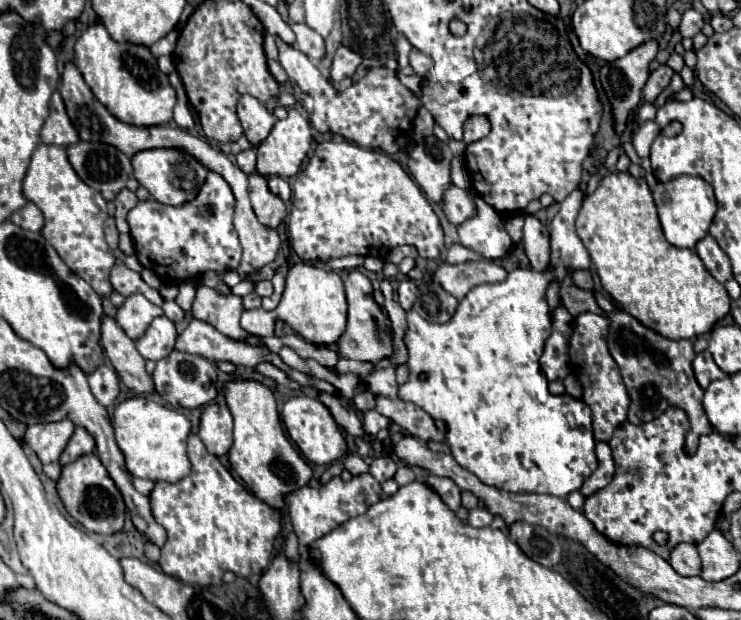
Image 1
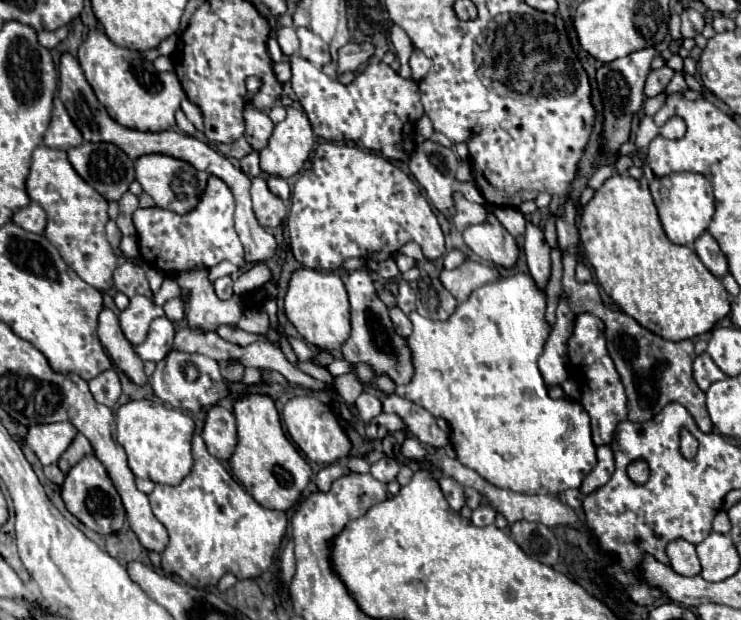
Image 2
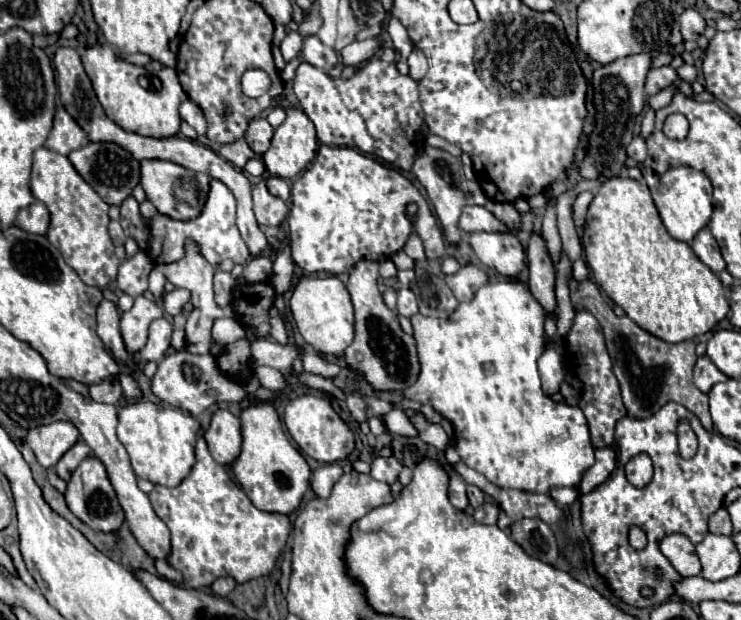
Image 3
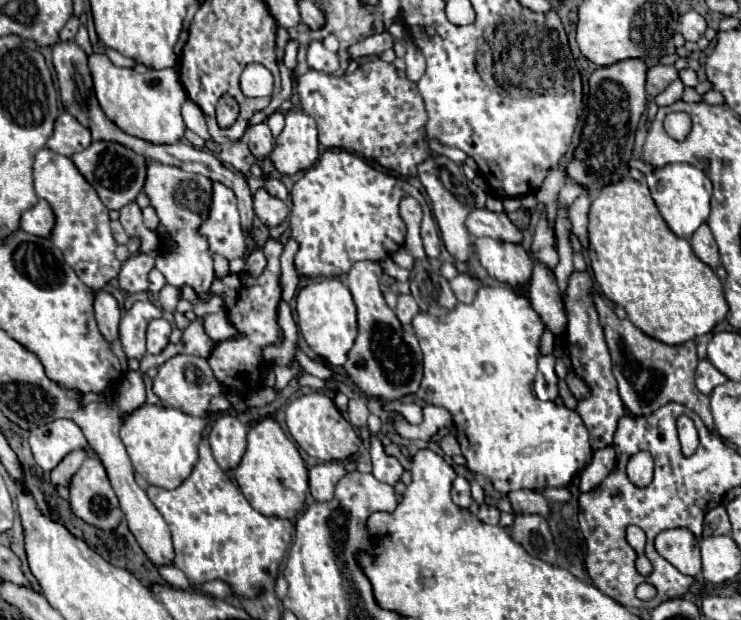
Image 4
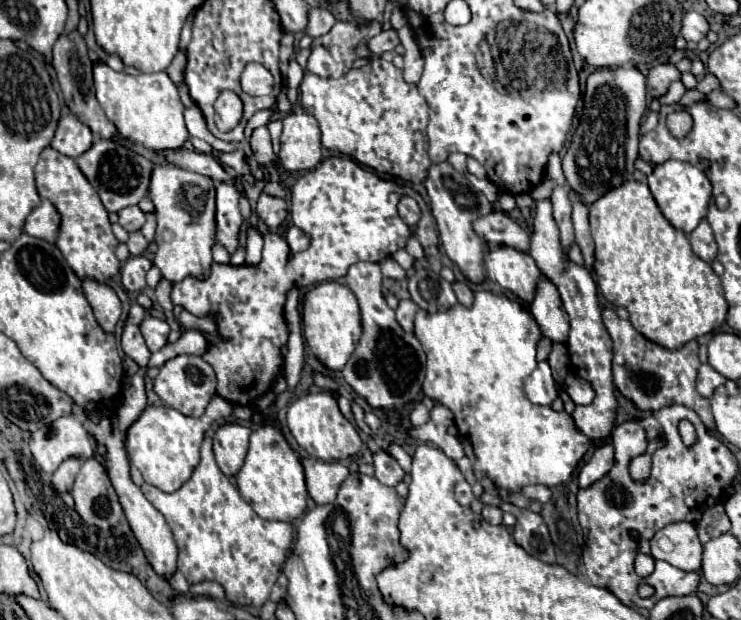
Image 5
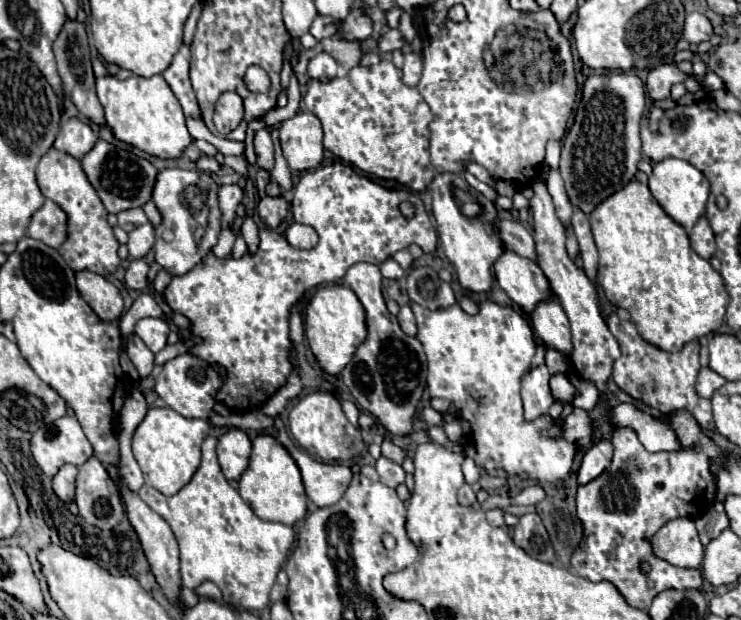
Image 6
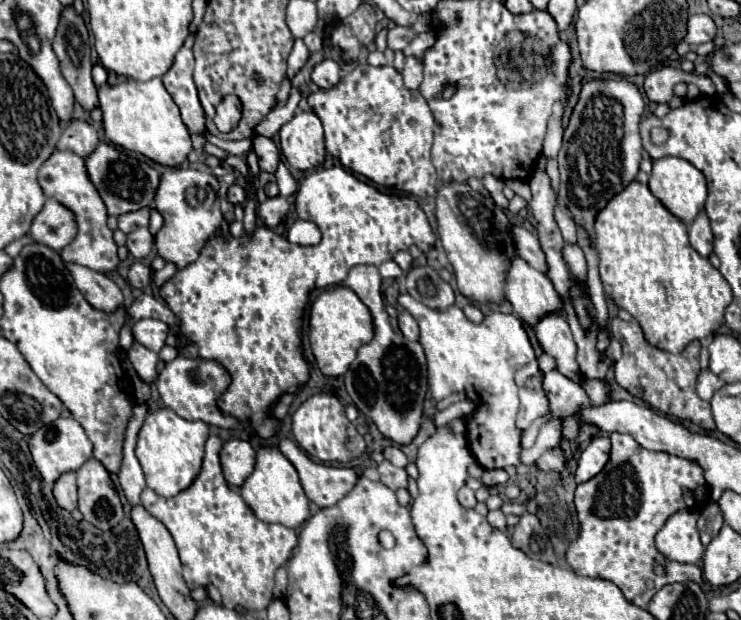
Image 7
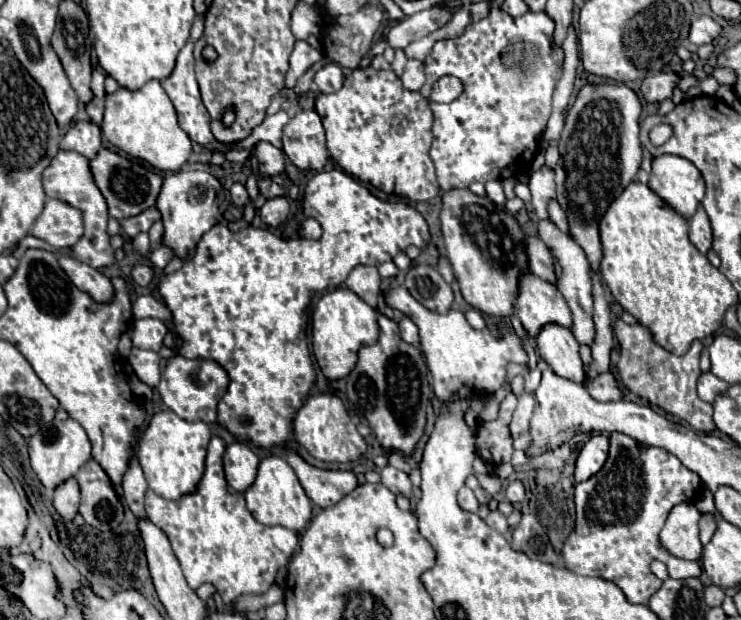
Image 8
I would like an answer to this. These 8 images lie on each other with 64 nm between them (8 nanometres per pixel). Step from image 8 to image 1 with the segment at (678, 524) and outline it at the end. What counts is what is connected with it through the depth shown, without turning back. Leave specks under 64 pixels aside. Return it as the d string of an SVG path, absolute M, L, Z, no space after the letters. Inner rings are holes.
M680 542L670 552L670 566L680 576L698 576L700 574L700 556L694 544Z

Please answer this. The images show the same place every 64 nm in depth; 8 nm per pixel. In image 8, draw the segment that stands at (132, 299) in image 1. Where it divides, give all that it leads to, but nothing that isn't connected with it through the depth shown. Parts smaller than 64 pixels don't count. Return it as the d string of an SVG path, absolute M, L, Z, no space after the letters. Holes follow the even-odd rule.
M132 348L128 360L130 360L136 376L144 384L148 384L150 388L158 386L158 380L160 380L160 356L156 352Z

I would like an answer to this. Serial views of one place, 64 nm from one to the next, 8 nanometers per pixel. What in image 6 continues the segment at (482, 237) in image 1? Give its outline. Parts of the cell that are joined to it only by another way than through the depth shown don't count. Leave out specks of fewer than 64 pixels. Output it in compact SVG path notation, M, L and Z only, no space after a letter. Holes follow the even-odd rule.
M506 250L494 264L494 274L500 288L516 302L526 314L532 314L540 302L552 298L550 282L544 278L540 266L532 260Z

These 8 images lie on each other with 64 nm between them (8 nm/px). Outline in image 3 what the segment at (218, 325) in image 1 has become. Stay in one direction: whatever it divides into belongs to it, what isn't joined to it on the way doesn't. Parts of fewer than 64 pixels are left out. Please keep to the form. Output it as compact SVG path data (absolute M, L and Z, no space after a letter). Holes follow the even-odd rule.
M186 242L184 244L184 258L180 258L180 262L170 262L168 266L156 266L170 284L174 284L176 288L186 288L190 290L192 294L192 304L194 304L194 310L188 314L188 322L186 322L186 346L184 350L186 352L192 352L192 354L208 354L210 347L213 345L211 338L212 322L214 318L236 318L232 306L226 306L226 308L220 308L216 306L214 302L214 288L212 288L212 276L214 276L214 266L208 264L208 260L200 254L196 242Z

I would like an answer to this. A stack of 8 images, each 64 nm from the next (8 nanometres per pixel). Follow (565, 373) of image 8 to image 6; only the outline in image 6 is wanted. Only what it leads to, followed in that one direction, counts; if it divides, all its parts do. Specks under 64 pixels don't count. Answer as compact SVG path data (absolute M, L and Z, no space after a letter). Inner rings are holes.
M552 296L548 302L538 304L538 308L530 316L530 320L532 320L532 328L534 328L536 336L542 340L542 344L546 348L560 352L568 360L570 352L572 352L572 336L570 336L568 318L566 318L558 298Z

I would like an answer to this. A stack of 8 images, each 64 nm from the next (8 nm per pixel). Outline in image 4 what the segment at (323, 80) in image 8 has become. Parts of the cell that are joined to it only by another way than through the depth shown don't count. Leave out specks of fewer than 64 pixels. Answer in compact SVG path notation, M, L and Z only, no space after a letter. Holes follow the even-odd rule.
M310 42L308 46L308 64L312 70L334 74L338 70L338 58L324 48L322 42Z

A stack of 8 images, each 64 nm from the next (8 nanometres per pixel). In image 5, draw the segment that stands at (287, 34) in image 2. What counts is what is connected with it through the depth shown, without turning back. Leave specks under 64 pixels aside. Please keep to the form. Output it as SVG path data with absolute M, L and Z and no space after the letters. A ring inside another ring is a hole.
M292 56L290 58L290 70L288 70L288 100L292 102L292 110L296 108L296 102L298 102L298 88L300 88L300 82L302 82L302 68L298 66L296 58Z

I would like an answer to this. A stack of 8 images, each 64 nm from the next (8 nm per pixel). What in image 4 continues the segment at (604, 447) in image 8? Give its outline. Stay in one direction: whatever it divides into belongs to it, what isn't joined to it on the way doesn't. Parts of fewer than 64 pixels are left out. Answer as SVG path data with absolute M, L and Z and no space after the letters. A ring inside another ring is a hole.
M612 446L596 450L588 466L584 466L584 470L580 472L580 490L590 492L594 486L598 486L612 472L614 464L616 464L616 452Z

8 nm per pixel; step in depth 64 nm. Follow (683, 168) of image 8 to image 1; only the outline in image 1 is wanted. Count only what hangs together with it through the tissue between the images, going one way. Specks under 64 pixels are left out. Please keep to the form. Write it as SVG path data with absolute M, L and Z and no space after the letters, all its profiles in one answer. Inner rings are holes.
M678 176L668 182L658 182L652 188L652 196L658 208L664 236L670 244L678 248L694 248L696 242L708 234L708 228L716 214L716 198L712 186L700 176Z

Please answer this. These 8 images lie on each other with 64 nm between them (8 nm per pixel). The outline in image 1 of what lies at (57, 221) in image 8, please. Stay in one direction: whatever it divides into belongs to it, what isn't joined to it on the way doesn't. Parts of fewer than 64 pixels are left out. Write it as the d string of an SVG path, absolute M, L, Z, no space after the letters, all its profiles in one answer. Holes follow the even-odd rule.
M28 202L24 208L16 210L10 220L12 220L16 226L26 228L26 230L30 230L30 232L40 232L42 226L44 226L44 216L42 216L40 208L38 208L36 204L32 204L32 202Z

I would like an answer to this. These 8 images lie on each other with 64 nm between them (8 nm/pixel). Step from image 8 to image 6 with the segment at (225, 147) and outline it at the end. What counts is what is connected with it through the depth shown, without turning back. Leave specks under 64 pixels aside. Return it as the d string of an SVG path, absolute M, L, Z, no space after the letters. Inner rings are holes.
M182 46L174 56L168 70L162 74L168 82L170 90L182 104L186 118L200 118L200 106L196 102L196 94L190 84L190 46Z

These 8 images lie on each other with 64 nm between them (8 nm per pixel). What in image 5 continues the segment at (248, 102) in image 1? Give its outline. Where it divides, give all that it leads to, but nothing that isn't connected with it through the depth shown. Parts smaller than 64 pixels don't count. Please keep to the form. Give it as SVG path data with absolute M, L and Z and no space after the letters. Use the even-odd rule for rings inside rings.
M266 126L254 130L250 144L252 144L252 152L254 152L256 162L262 166L270 166L274 160L274 152L272 152L272 142L270 142L270 132Z

